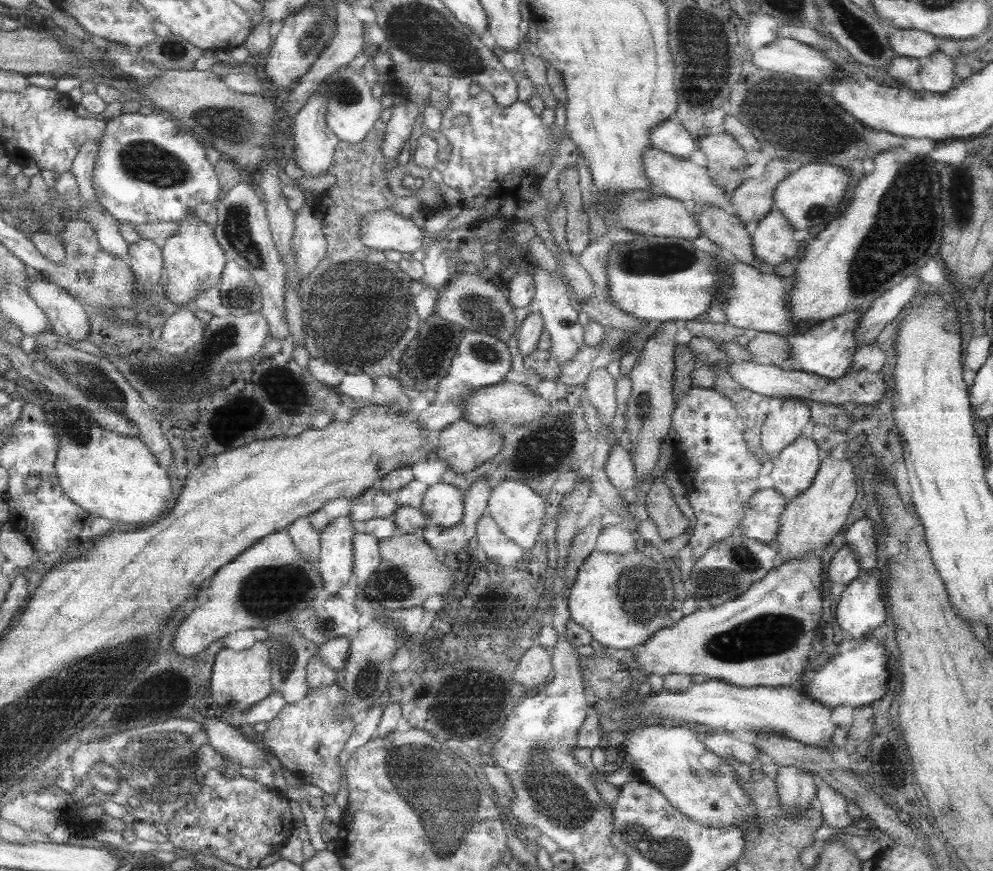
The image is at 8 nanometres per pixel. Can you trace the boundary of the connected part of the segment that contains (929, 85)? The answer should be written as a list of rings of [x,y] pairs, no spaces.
[[[936,51],[919,59],[920,84],[924,91],[942,93],[958,85],[954,61],[943,52]]]

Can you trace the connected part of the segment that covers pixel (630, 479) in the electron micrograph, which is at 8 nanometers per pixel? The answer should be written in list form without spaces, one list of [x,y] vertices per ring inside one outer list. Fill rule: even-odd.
[[[619,443],[609,452],[605,473],[620,493],[635,490],[636,473],[631,454]]]

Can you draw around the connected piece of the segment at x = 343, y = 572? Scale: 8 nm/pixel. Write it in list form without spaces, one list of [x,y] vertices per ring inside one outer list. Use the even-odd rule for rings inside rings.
[[[350,514],[340,517],[322,532],[323,553],[318,567],[329,597],[338,597],[355,575],[354,537],[357,533],[352,520]]]

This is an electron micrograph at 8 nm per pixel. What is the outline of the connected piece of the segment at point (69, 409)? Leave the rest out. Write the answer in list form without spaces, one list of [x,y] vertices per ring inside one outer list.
[[[39,385],[42,394],[46,394],[44,410],[52,421],[59,438],[59,453],[57,458],[57,473],[64,492],[75,499],[93,517],[109,518],[113,522],[128,522],[128,524],[151,525],[166,516],[172,508],[168,502],[172,496],[172,480],[168,470],[164,470],[154,451],[141,438],[129,437],[119,432],[108,430],[96,422],[91,422],[90,416],[64,397],[50,392],[46,385]]]

